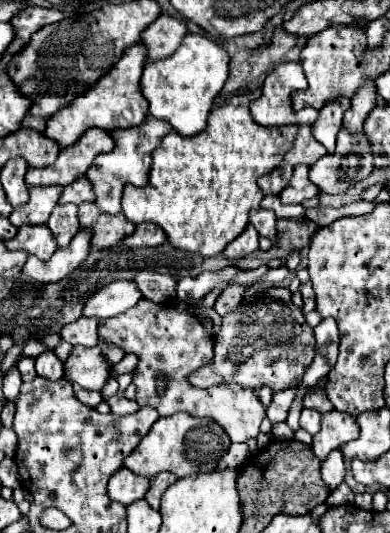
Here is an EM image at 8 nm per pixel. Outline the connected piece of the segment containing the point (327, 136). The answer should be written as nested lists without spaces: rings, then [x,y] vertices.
[[[338,96],[330,100],[322,110],[318,120],[312,124],[312,134],[314,138],[326,146],[328,152],[334,152],[336,148],[336,134],[342,126],[342,114],[350,106],[350,100],[344,96]]]

